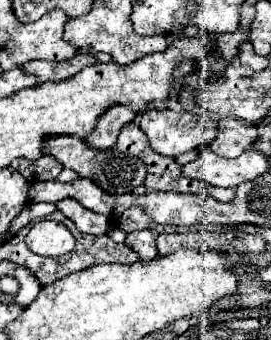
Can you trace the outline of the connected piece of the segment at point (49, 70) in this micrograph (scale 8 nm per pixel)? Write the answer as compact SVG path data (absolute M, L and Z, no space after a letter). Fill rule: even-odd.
M76 54L72 56L70 60L60 60L60 62L40 62L40 60L34 60L34 62L28 62L24 64L22 68L28 72L34 72L34 76L38 78L38 84L42 82L48 82L48 80L68 80L72 78L74 74L78 74L82 68L86 66L92 66L96 64L98 60L90 54L90 56L84 56L84 54Z

